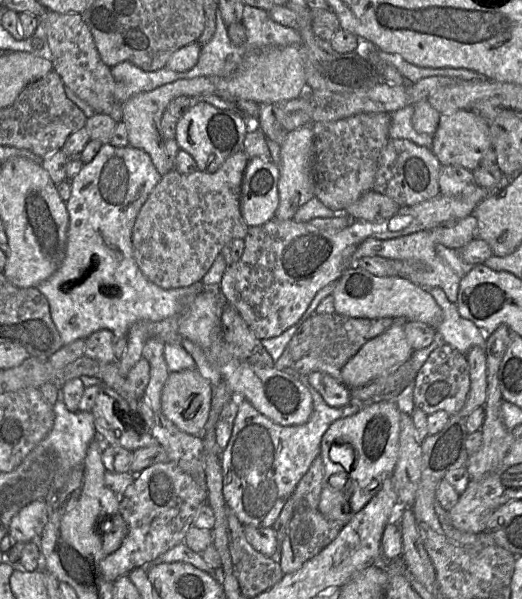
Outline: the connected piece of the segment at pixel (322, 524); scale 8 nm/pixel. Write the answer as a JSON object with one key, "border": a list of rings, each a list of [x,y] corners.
{"border":[[[320,511],[294,513],[289,521],[278,562],[284,574],[294,573],[336,539],[343,523],[326,519]]]}

